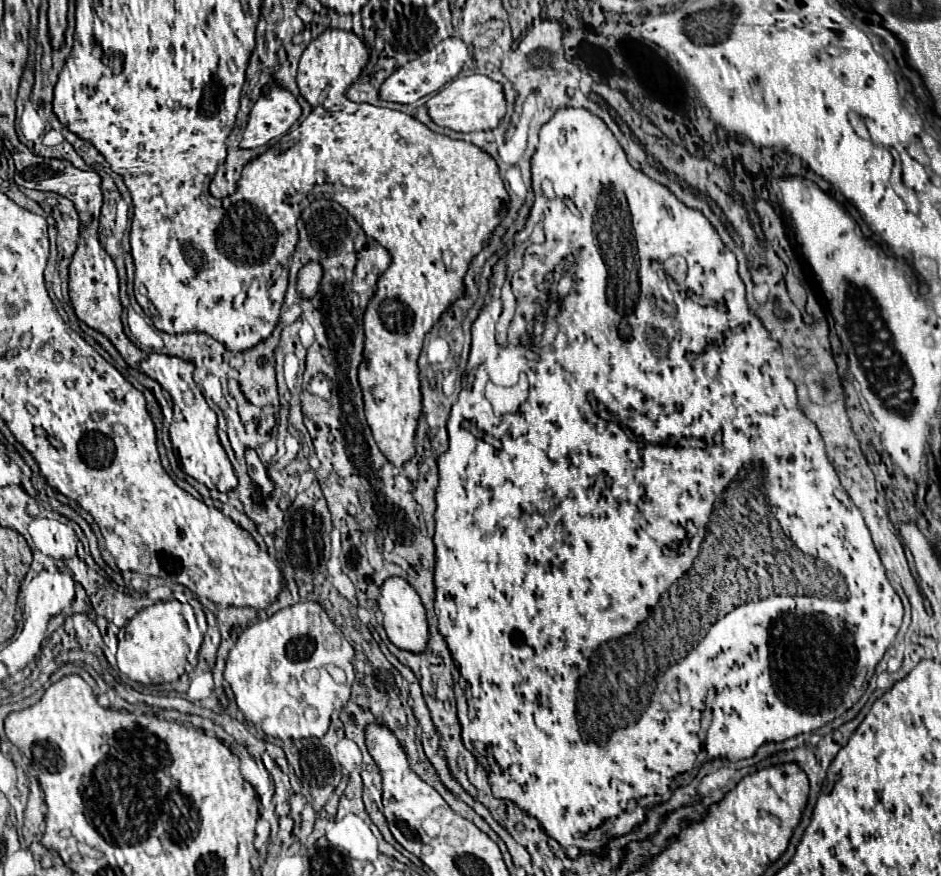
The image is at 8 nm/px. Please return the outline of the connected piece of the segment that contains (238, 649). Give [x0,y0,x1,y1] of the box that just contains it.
[223,600,355,740]

